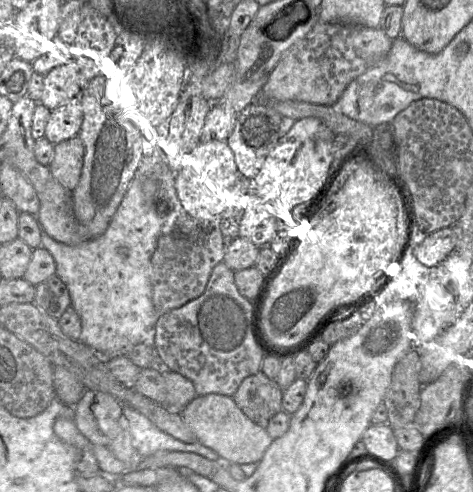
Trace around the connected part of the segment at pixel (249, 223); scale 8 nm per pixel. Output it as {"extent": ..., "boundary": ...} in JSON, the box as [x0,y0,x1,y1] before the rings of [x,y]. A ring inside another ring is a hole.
{"extent":[239,192,276,246],"boundary":[[[251,192],[240,221],[239,235],[256,246],[262,246],[273,240],[276,228],[276,208]]]}

